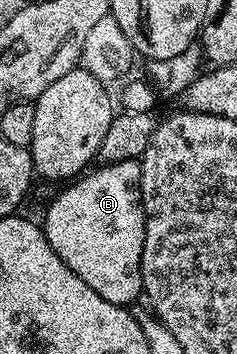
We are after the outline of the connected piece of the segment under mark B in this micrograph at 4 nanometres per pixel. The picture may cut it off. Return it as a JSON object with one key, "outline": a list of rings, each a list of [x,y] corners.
{"outline":[[[119,161],[109,165],[101,164],[100,169],[93,168],[85,172],[79,179],[65,184],[64,189],[48,205],[44,213],[42,228],[50,247],[86,283],[86,287],[94,287],[102,299],[115,305],[131,306],[132,300],[141,296],[144,284],[142,283],[142,251],[146,239],[144,226],[144,204],[142,203],[142,171],[140,161]]]}

